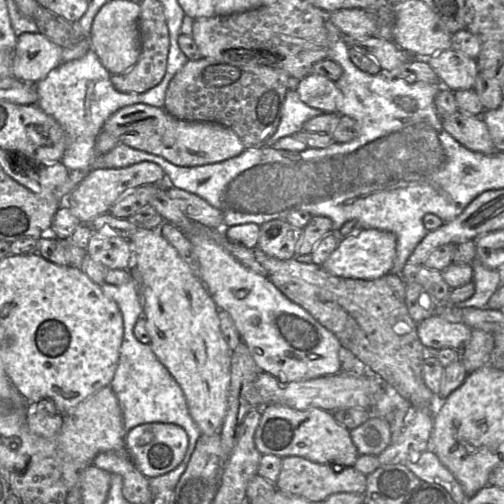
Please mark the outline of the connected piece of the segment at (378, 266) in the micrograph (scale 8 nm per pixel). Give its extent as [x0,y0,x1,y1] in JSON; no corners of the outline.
[323,229,396,280]

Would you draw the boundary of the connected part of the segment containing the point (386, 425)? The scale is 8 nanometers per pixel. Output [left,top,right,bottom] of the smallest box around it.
[350,416,391,456]

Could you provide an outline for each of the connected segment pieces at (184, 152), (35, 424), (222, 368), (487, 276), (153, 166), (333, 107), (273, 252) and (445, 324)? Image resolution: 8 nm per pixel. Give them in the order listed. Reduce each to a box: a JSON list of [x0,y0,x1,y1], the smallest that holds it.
[[103,104,245,167],[27,398,63,438],[128,227,232,435],[455,259,503,309],[64,161,166,224],[296,74,340,113],[257,219,303,260],[417,314,472,350]]

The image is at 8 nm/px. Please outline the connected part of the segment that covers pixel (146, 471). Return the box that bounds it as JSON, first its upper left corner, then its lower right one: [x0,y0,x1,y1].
[125,423,188,478]

